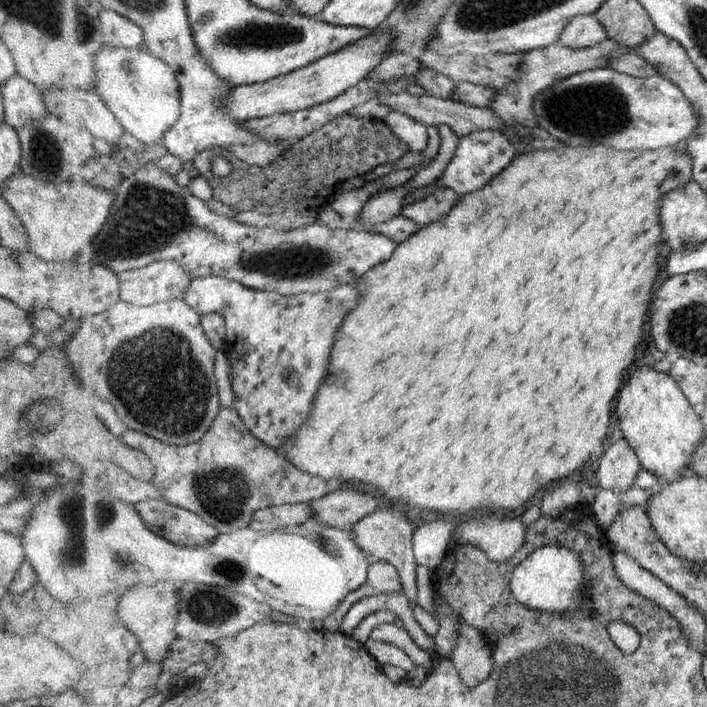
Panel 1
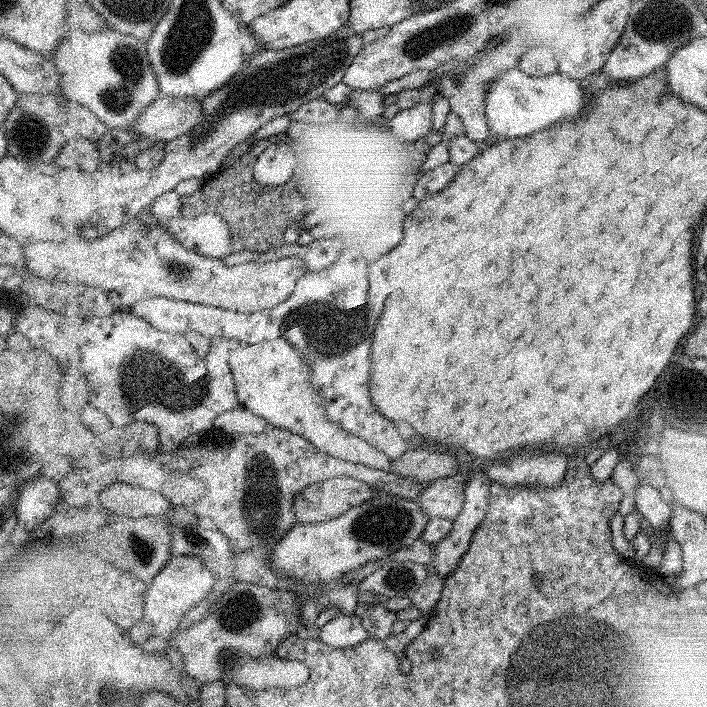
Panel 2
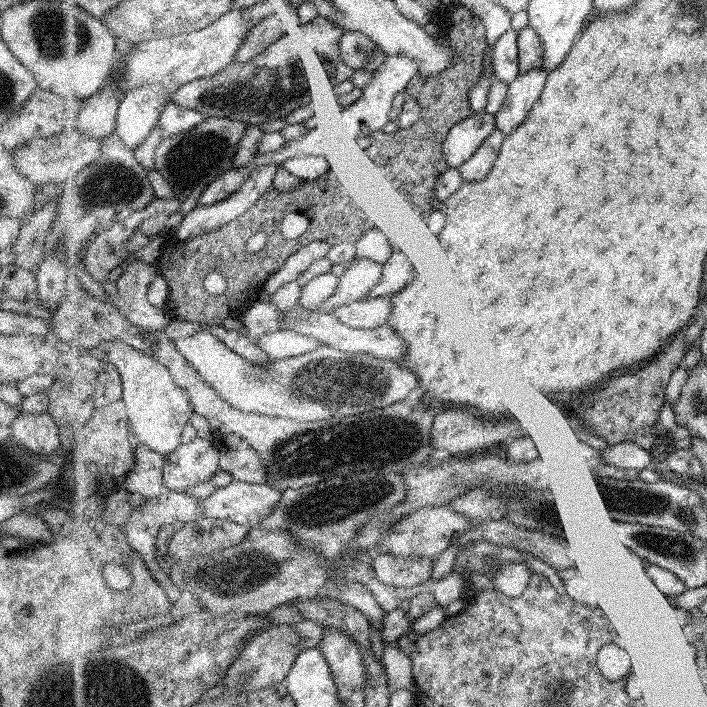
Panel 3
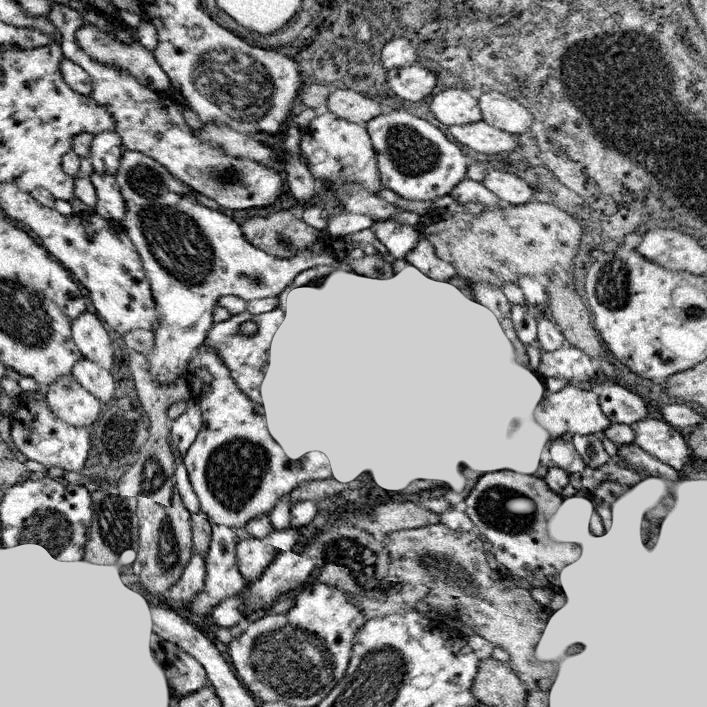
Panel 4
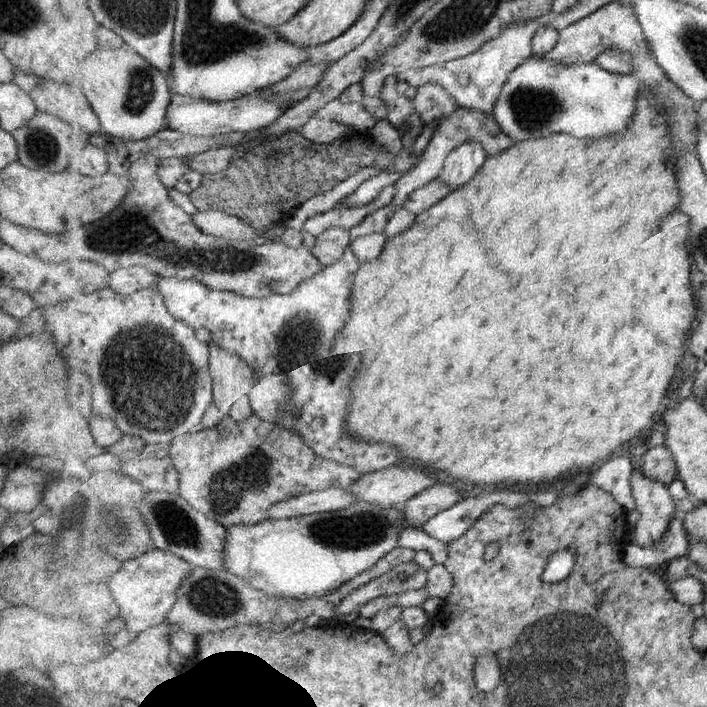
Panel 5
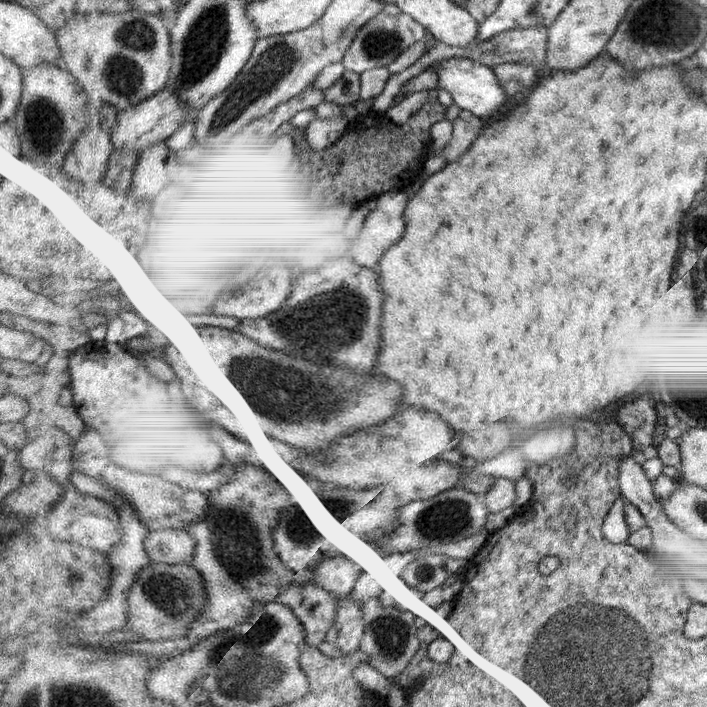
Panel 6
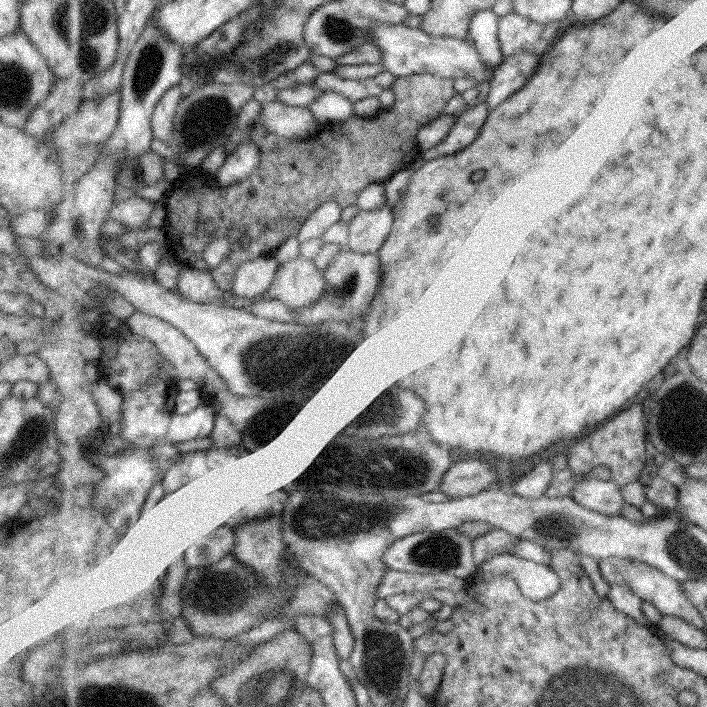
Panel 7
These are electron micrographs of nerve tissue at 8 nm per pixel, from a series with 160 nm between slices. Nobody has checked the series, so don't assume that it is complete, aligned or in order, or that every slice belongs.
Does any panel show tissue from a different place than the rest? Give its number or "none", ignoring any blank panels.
4

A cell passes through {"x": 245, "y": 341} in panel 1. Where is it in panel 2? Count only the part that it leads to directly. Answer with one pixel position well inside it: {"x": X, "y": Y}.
{"x": 334, "y": 322}

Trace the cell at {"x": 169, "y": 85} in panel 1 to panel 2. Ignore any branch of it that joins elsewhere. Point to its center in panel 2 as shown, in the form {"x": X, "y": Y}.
{"x": 111, "y": 74}

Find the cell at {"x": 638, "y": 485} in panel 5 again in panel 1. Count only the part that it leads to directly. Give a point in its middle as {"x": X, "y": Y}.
{"x": 634, "y": 532}

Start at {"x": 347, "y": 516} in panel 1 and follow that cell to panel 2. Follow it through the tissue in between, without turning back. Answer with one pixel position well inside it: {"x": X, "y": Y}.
{"x": 538, "y": 311}

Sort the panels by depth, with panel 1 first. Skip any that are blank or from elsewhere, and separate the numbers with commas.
1, 5, 2, 6, 7, 3

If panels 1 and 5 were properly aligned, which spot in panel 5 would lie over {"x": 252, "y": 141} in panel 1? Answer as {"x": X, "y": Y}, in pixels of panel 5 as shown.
{"x": 238, "y": 146}

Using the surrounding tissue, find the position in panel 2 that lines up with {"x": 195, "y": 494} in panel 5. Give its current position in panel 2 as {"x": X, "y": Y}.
{"x": 199, "y": 496}

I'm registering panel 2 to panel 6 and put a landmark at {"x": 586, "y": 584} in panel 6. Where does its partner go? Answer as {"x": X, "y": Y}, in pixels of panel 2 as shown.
{"x": 573, "y": 603}

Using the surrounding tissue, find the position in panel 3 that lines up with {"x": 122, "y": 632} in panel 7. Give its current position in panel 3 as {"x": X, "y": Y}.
{"x": 119, "y": 611}

